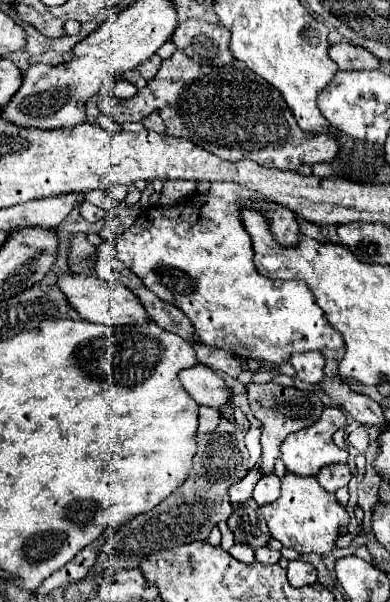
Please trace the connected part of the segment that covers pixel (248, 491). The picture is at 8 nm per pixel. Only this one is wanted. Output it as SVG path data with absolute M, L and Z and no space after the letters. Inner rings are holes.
M254 466L254 468L248 472L248 476L244 476L242 480L236 482L236 488L228 490L228 496L230 496L230 502L232 502L232 504L244 502L244 500L248 500L248 498L252 496L252 490L254 490L258 478L260 478L256 472L258 472L258 470L256 470L256 466Z

